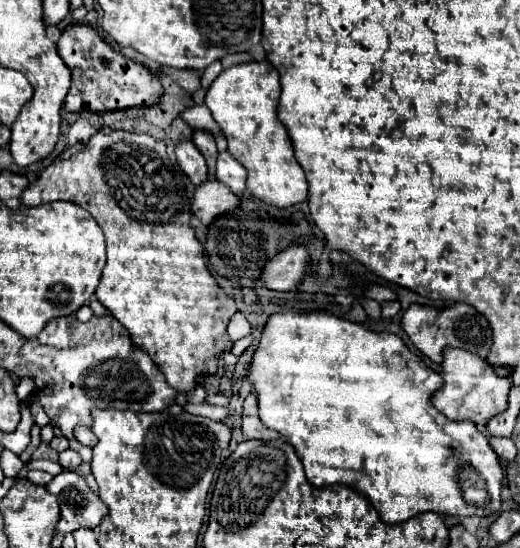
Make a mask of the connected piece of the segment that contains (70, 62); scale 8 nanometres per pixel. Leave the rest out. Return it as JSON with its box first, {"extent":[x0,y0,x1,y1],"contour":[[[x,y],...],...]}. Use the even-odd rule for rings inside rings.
{"extent":[57,24,163,112],"contour":[[[69,24],[63,28],[57,40],[57,52],[65,66],[71,70],[71,90],[65,98],[65,110],[69,112],[113,112],[127,108],[151,108],[161,102],[163,86],[161,82],[141,64],[115,52],[93,26]],[[105,58],[109,64],[103,64]]]}

